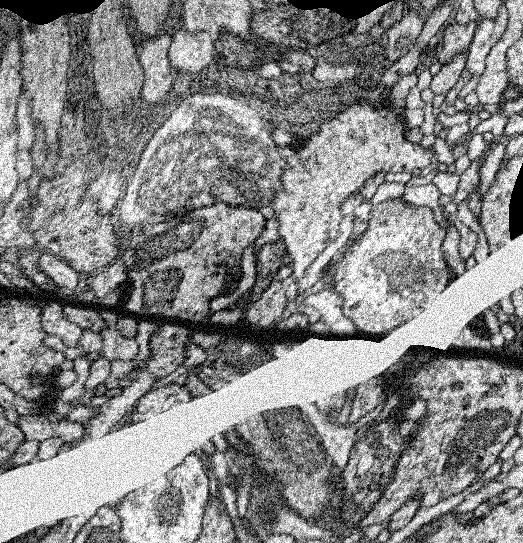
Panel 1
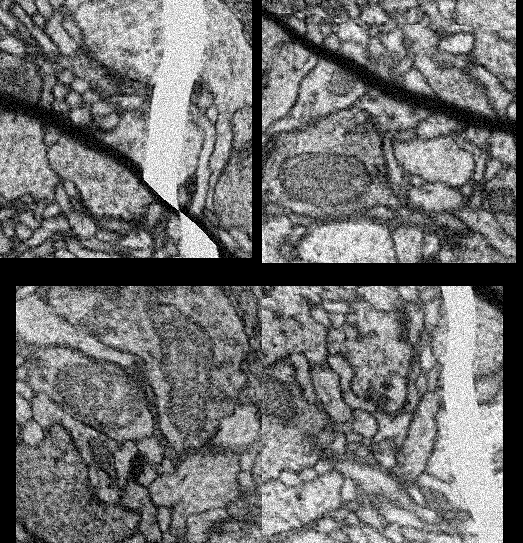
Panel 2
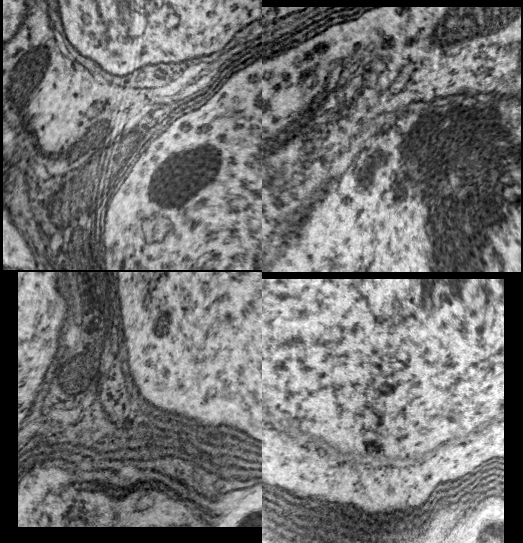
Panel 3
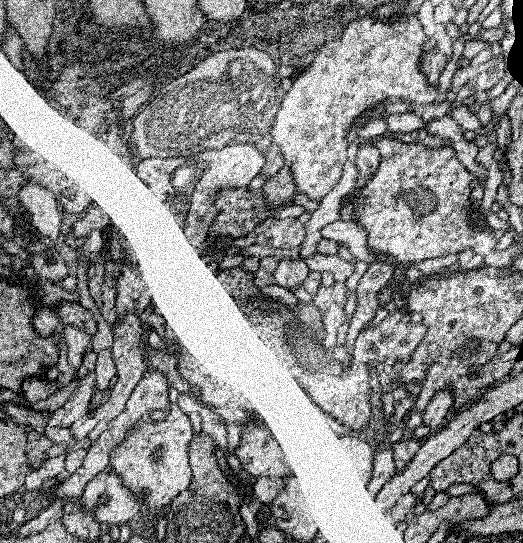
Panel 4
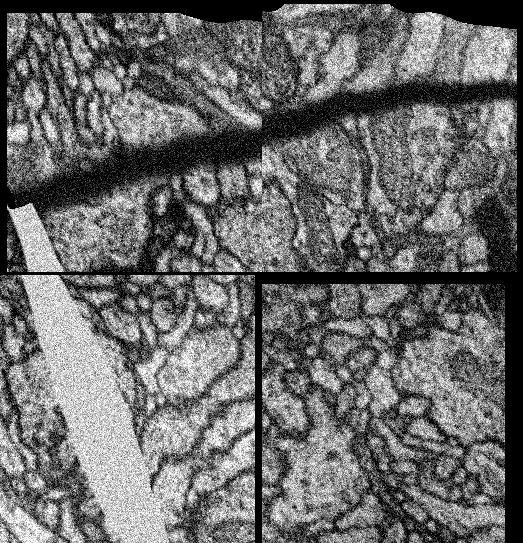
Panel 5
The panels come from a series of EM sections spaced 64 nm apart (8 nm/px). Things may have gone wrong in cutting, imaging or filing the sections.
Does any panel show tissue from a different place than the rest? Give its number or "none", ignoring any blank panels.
3

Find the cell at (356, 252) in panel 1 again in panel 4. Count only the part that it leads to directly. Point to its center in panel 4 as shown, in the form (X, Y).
(417, 206)

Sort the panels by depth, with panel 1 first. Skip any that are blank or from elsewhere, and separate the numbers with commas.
1, 4, 5, 2

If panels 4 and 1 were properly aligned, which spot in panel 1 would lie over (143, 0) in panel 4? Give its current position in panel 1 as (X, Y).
(132, 43)

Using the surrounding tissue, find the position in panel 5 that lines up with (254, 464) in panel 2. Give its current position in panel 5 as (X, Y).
(458, 248)

